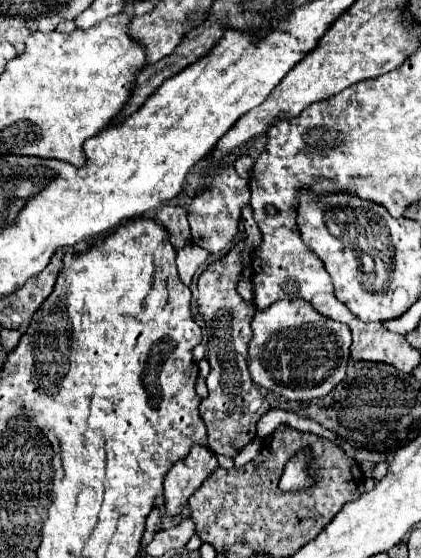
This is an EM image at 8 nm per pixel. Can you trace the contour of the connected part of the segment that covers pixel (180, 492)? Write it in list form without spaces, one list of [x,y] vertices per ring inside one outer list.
[[[192,447],[190,455],[178,461],[164,479],[164,513],[182,515],[190,495],[216,471],[216,455],[204,447]]]

